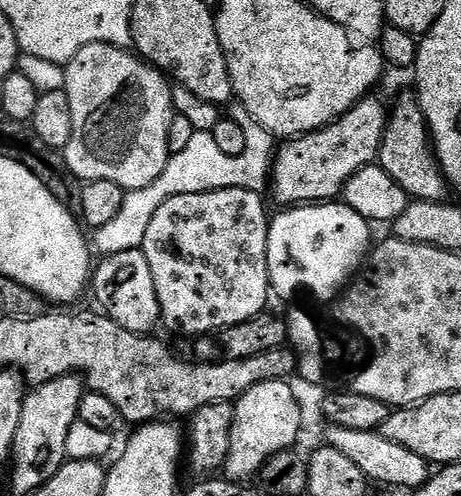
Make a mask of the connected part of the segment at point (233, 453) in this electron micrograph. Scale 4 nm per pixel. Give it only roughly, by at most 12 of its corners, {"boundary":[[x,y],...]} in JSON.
{"boundary":[[290,382],[235,400],[228,480],[292,450],[303,407]]}

